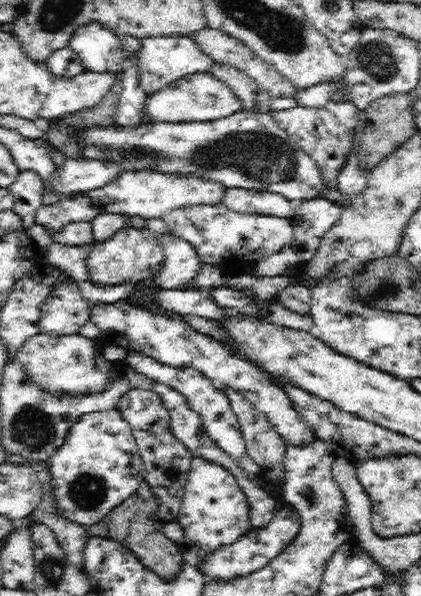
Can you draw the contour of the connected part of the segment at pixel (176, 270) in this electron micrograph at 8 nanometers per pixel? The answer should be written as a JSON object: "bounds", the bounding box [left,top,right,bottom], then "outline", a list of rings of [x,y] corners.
{"bounds":[156,233,202,289],"outline":[[[173,233],[158,234],[157,239],[165,254],[161,270],[156,277],[157,287],[162,289],[184,288],[195,279],[201,269],[202,261],[196,249],[184,239]]]}

